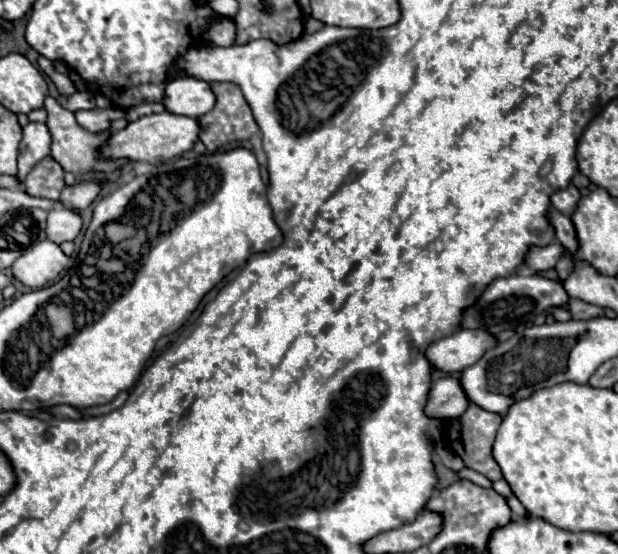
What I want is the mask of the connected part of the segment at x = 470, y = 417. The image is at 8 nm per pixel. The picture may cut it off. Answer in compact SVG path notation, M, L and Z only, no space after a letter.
M476 404L460 416L462 424L462 444L464 444L464 466L484 474L488 480L496 482L502 478L500 466L492 456L492 444L496 438L496 430L502 422L502 416L496 412L486 412Z

